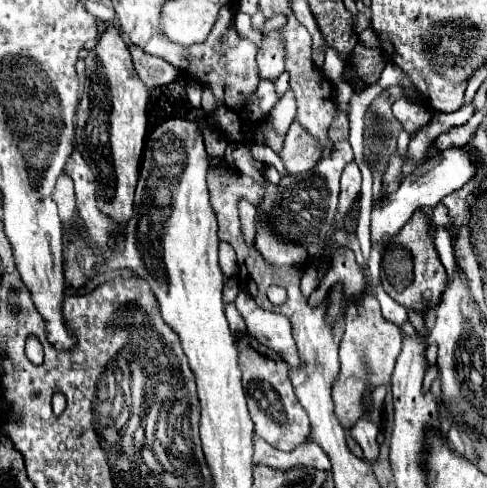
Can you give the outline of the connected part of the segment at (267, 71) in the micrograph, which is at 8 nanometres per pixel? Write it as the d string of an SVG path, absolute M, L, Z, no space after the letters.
M271 31L263 37L263 47L257 55L259 65L259 79L261 81L277 81L277 77L283 73L283 45L279 41L279 31Z

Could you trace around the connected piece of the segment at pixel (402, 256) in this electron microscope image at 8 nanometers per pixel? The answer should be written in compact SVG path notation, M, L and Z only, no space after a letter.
M417 211L405 223L405 227L399 231L399 235L389 241L389 245L383 253L383 263L381 265L383 265L383 271L385 271L385 279L381 279L383 289L401 307L413 309L417 313L425 313L425 311L437 307L437 303L441 301L441 291L445 289L445 283L447 283L447 275L445 275L445 269L439 261L435 245L431 241L425 213Z

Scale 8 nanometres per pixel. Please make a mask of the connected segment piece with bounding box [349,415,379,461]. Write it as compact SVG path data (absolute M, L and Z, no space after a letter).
M365 415L353 427L349 427L349 435L363 447L365 459L369 459L369 461L375 461L377 453L379 453L377 433L379 433L379 427L375 423L371 423Z

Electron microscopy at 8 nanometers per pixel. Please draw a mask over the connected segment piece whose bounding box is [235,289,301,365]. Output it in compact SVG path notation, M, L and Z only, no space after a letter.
M245 289L237 295L235 307L243 317L247 325L247 333L251 337L255 337L261 345L269 347L271 351L277 351L277 355L281 355L281 359L285 359L289 365L301 363L291 335L289 319L285 319L279 313L269 313L259 309L255 305L255 299Z

